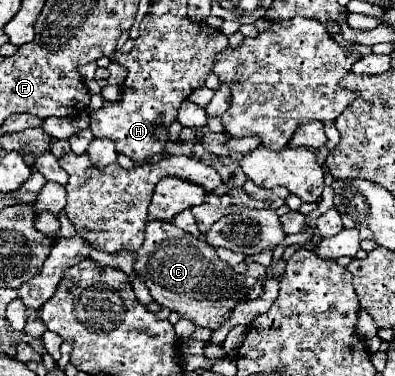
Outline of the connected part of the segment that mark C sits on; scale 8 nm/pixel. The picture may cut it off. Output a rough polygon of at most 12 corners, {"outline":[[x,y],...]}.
{"outline":[[146,224],[134,270],[160,306],[218,328],[248,292],[206,240]]}

